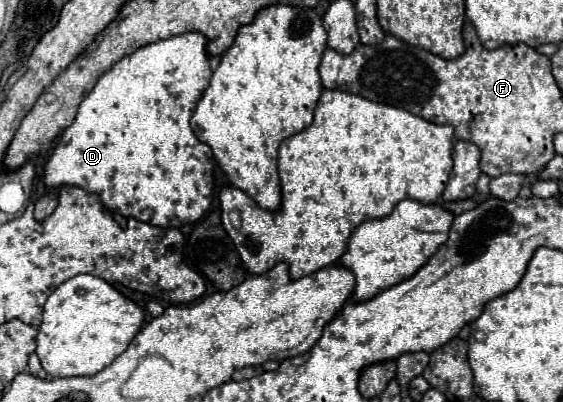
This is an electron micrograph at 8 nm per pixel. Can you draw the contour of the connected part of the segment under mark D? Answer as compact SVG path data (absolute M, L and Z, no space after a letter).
M197 31L149 43L123 57L97 81L79 105L75 121L61 133L43 169L45 187L77 185L87 193L99 195L105 209L163 229L199 221L211 207L215 161L211 147L195 137L189 119L209 79L211 57L207 53L207 37Z

